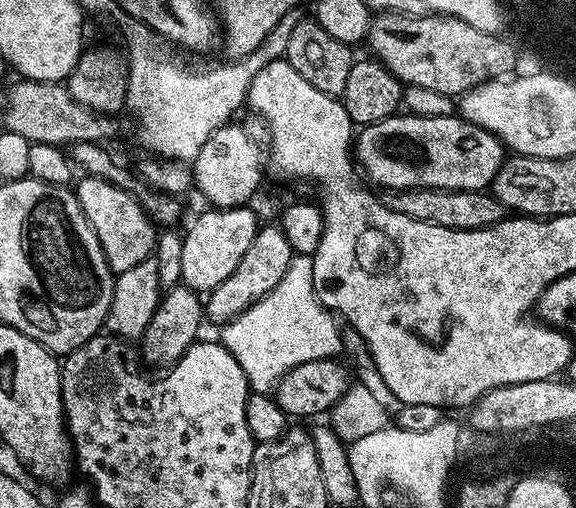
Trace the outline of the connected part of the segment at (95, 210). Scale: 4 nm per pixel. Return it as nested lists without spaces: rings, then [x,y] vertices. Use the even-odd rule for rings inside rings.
[[[82,175],[75,184],[75,195],[79,210],[89,220],[89,226],[92,235],[97,236],[96,243],[99,245],[101,252],[104,253],[109,263],[110,269],[114,273],[120,274],[131,270],[131,266],[146,263],[154,255],[157,247],[158,229],[148,212],[142,208],[140,202],[129,192],[124,192],[118,184],[112,184],[109,180],[104,180],[98,176]]]

